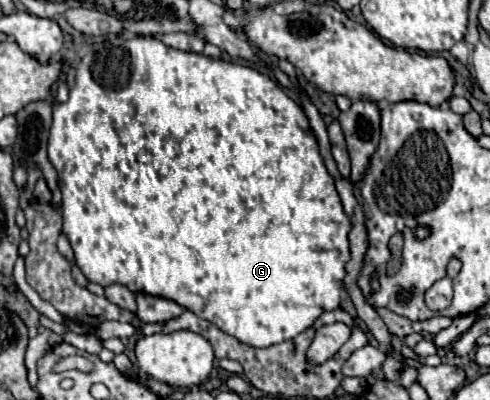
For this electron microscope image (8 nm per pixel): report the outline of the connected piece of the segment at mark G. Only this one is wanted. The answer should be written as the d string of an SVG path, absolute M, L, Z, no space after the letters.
M116 37L104 41L100 49L90 51L76 67L76 85L72 87L68 101L54 107L48 157L60 175L58 185L62 191L64 213L62 231L68 235L76 263L88 281L102 287L120 283L134 293L144 291L148 295L172 299L180 307L194 311L200 319L220 327L238 341L250 341L250 347L270 347L290 341L304 329L312 327L324 311L338 309L344 265L350 261L350 223L344 215L334 181L324 167L304 109L292 101L266 73L240 63L230 63L226 59L212 59L204 53L172 49L156 37Z

